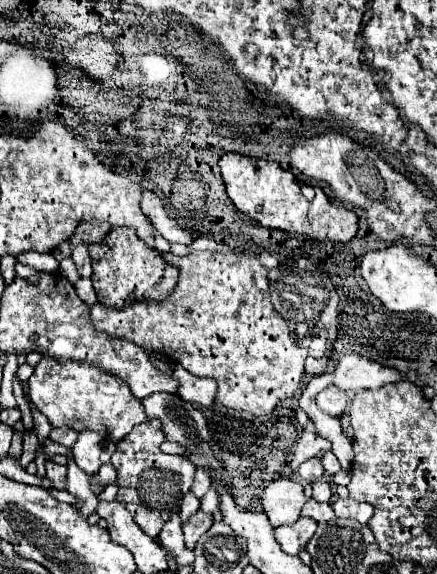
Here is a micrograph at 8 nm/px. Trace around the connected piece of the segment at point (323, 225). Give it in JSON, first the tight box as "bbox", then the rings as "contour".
{"bbox":[219,153,357,241],"contour":[[[225,153],[219,159],[221,175],[227,187],[227,193],[235,207],[255,219],[259,225],[269,229],[281,229],[287,233],[299,233],[313,239],[331,239],[331,241],[351,241],[357,233],[357,213],[335,207],[323,189],[315,191],[315,197],[309,201],[301,193],[299,181],[291,171],[283,169],[277,161],[247,157],[237,153]]]}

